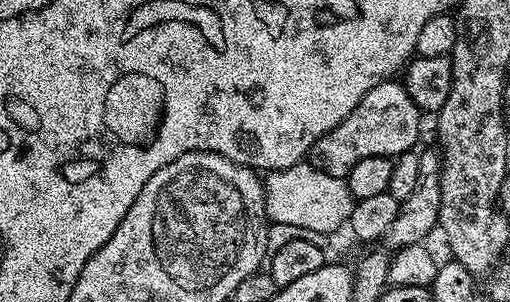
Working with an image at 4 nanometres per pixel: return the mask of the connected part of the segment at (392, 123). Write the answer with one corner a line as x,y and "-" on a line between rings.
403,81
383,82
362,96
358,108
354,108
354,112
350,112
338,128
326,132
326,136
312,145
310,161
330,176
347,179
350,170
368,156
395,159
413,149
420,138
420,118
422,111
416,107
414,100
410,100
410,92
406,92

